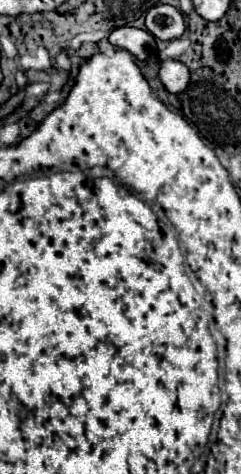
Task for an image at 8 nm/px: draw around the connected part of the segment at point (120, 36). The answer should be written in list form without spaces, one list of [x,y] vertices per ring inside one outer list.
[[[122,26],[122,28],[112,30],[108,40],[110,40],[110,44],[114,44],[118,48],[124,48],[130,54],[134,54],[136,58],[144,60],[146,54],[148,54],[148,48],[154,42],[154,36],[150,32],[146,32],[146,30],[140,30],[140,28]]]

